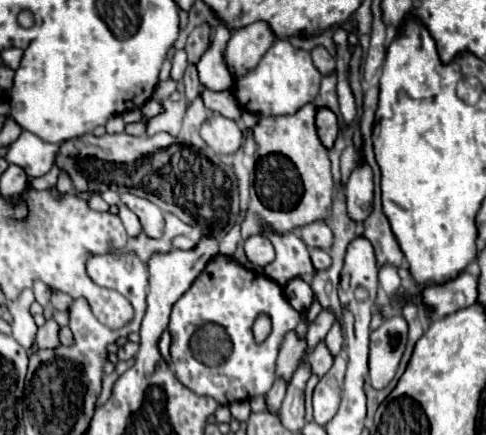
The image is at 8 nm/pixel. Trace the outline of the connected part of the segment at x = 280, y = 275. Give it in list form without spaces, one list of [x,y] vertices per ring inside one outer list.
[[[264,228],[264,236],[272,242],[276,248],[276,258],[268,266],[264,266],[264,274],[278,282],[280,286],[286,286],[288,280],[304,274],[314,274],[314,266],[308,256],[306,244],[300,240],[298,234],[286,232],[276,234],[270,228]]]

